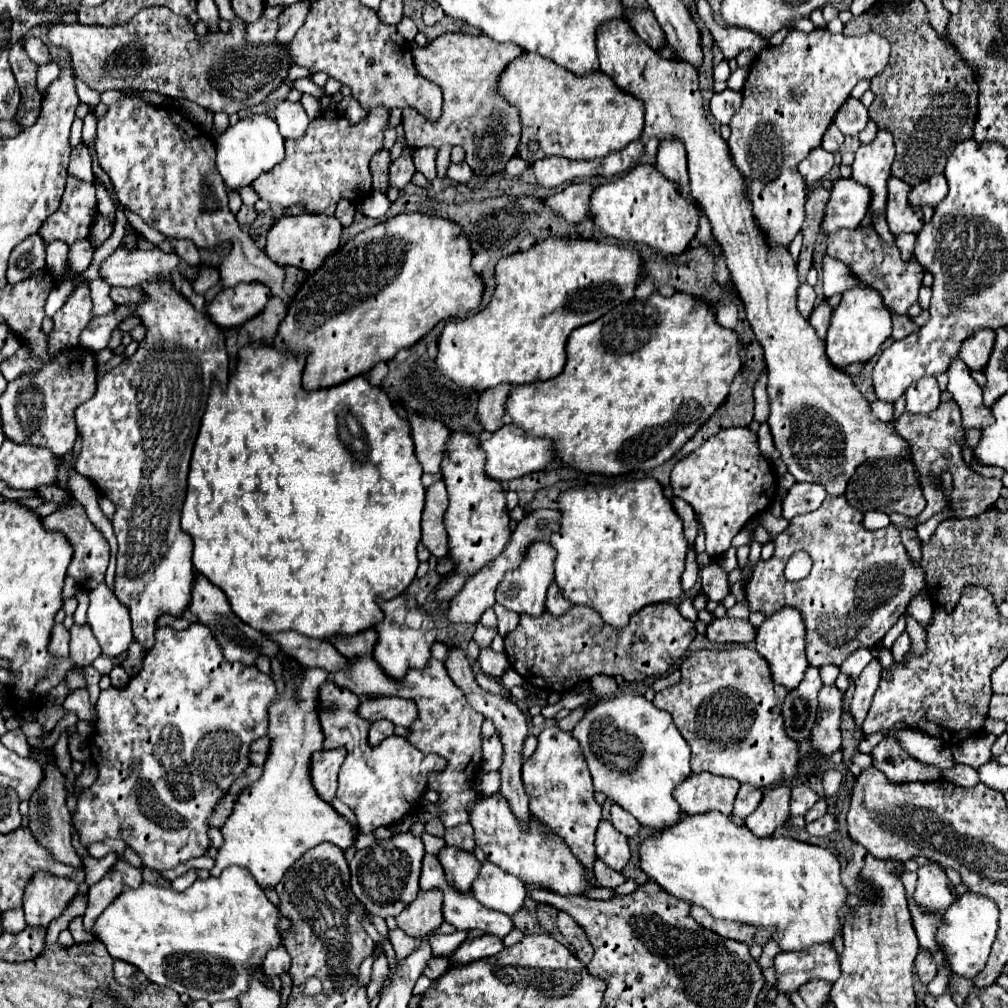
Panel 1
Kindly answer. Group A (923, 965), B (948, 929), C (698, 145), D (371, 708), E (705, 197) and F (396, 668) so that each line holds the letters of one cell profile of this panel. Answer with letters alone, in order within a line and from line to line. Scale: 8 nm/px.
A
B
C E
D
F

